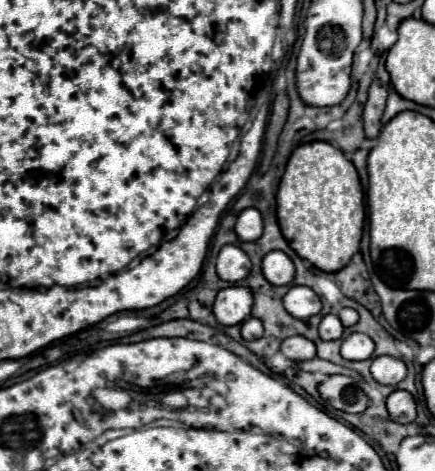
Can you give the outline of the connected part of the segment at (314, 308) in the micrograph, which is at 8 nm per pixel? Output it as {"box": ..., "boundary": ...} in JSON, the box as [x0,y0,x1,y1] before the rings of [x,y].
{"box":[284,285,322,319],"boundary":[[[294,285],[294,287],[290,287],[290,291],[284,297],[284,307],[292,317],[308,319],[308,317],[320,313],[322,301],[310,287]]]}

